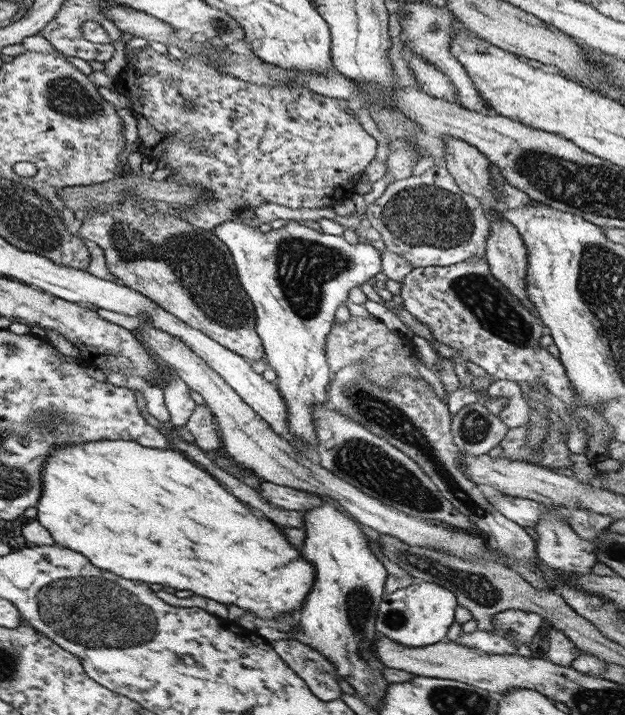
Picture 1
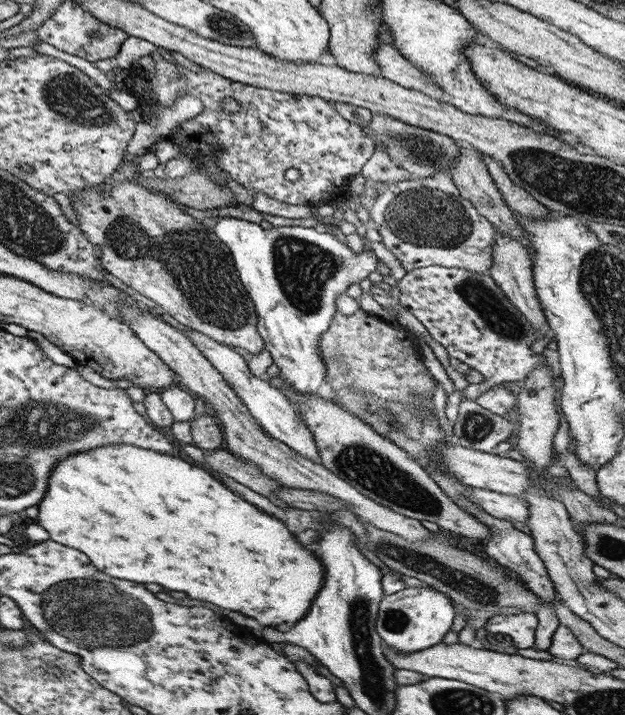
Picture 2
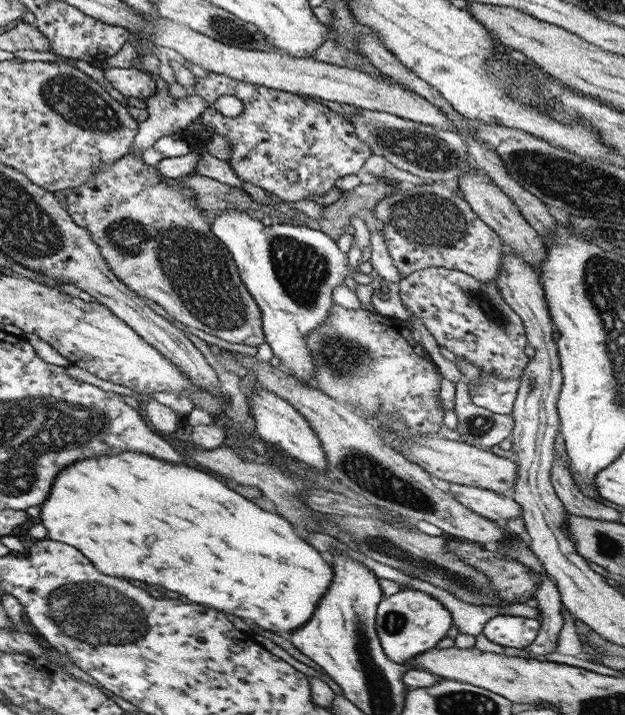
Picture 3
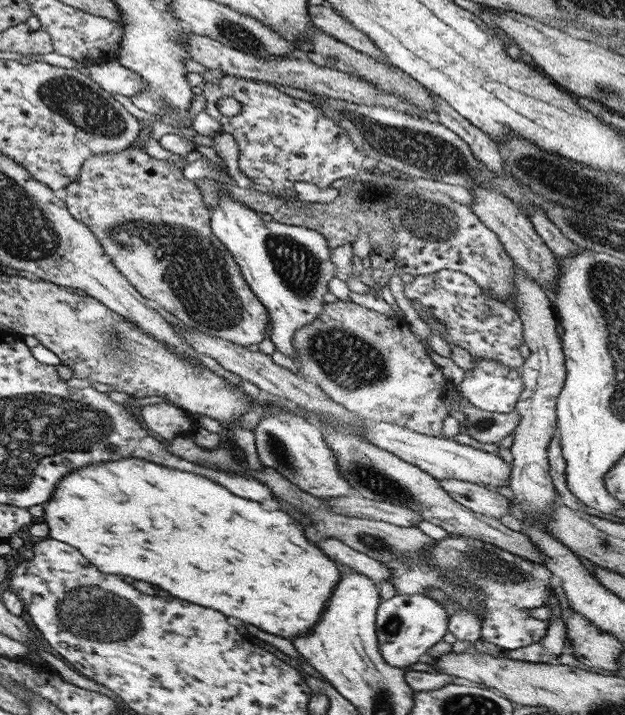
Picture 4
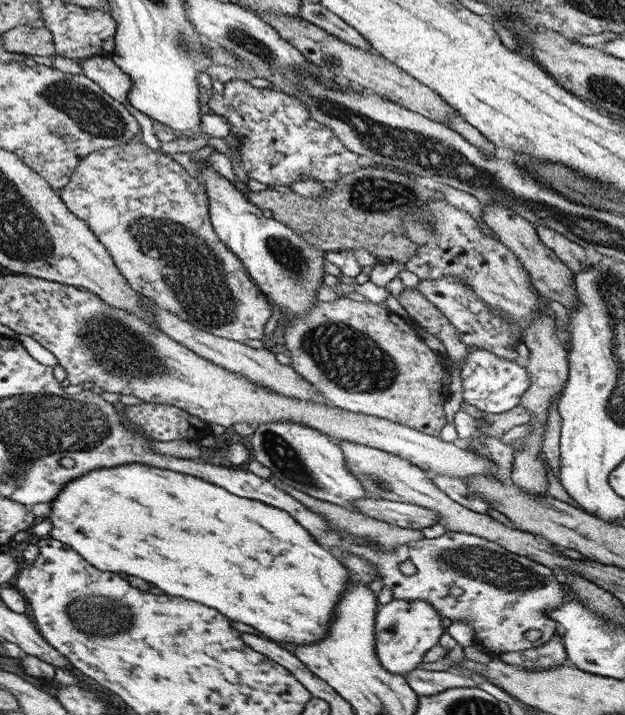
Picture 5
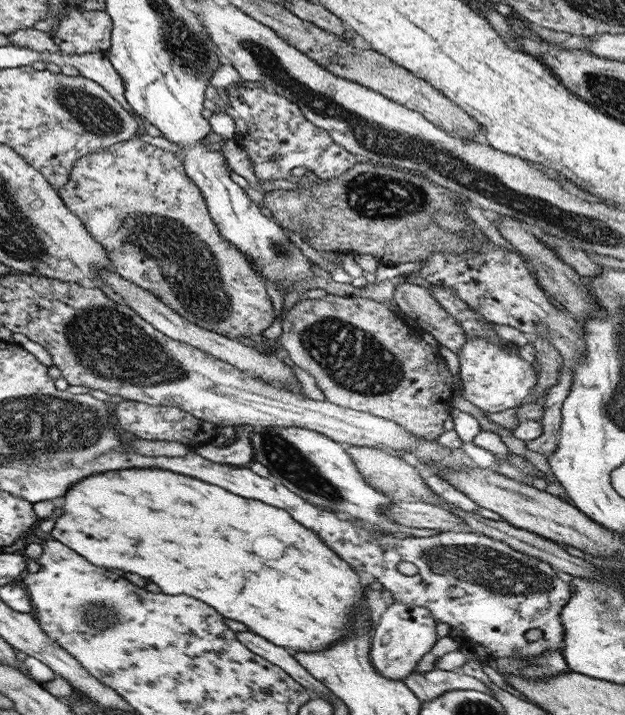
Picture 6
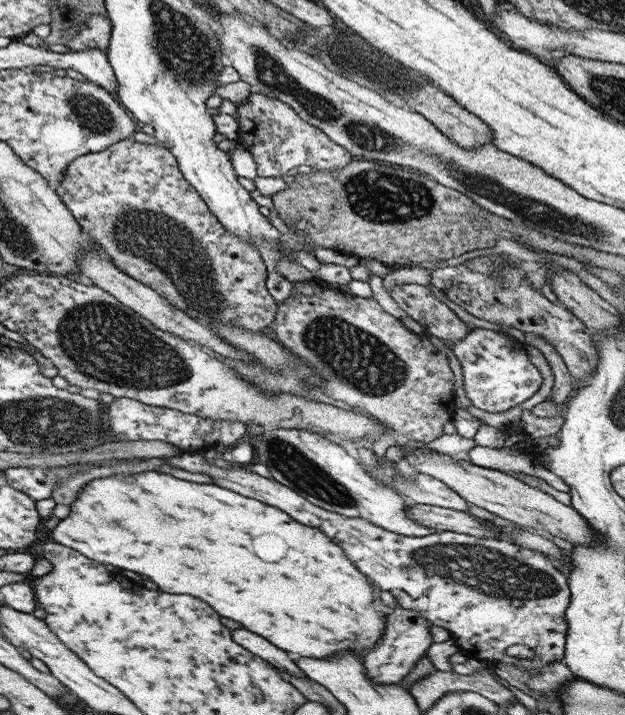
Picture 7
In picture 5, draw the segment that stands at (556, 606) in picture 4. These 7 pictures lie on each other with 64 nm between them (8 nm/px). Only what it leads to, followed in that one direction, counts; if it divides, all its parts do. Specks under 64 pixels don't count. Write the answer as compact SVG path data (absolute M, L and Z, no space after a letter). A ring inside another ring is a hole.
M561 632L553 633L545 644L517 652L504 652L499 659L522 669L548 669L565 664Z

